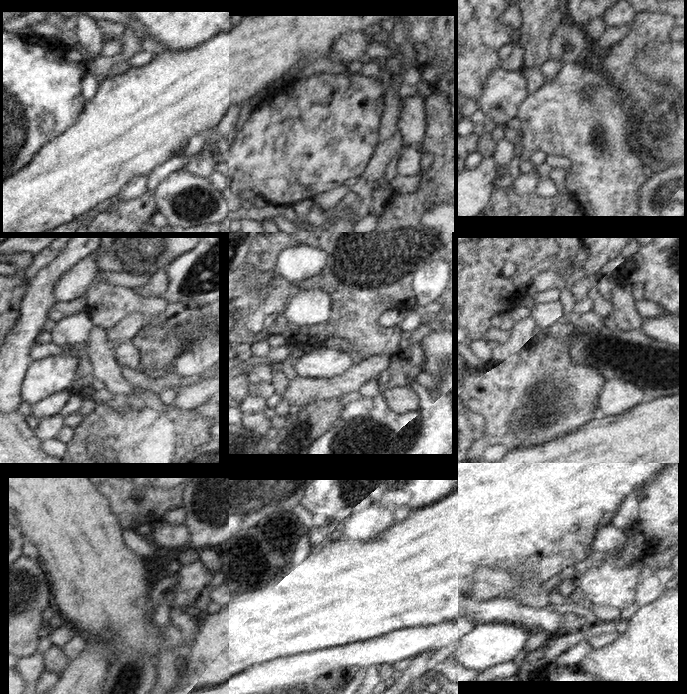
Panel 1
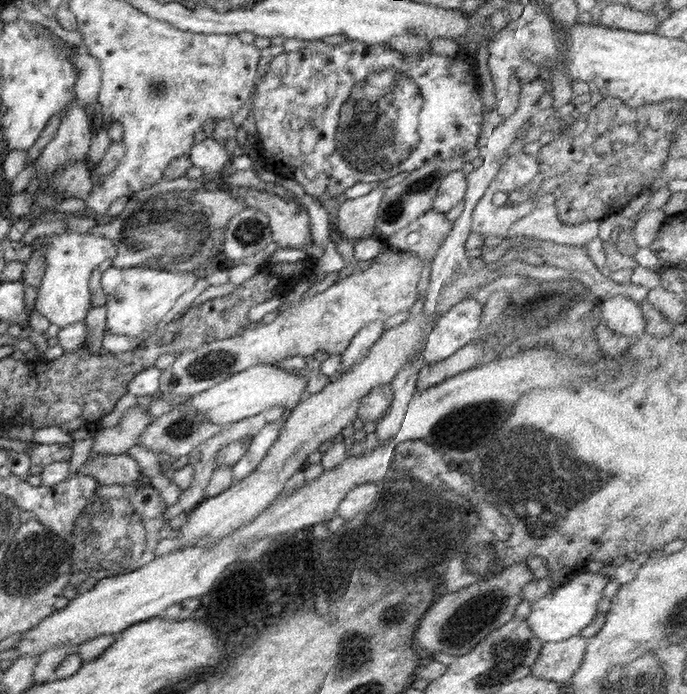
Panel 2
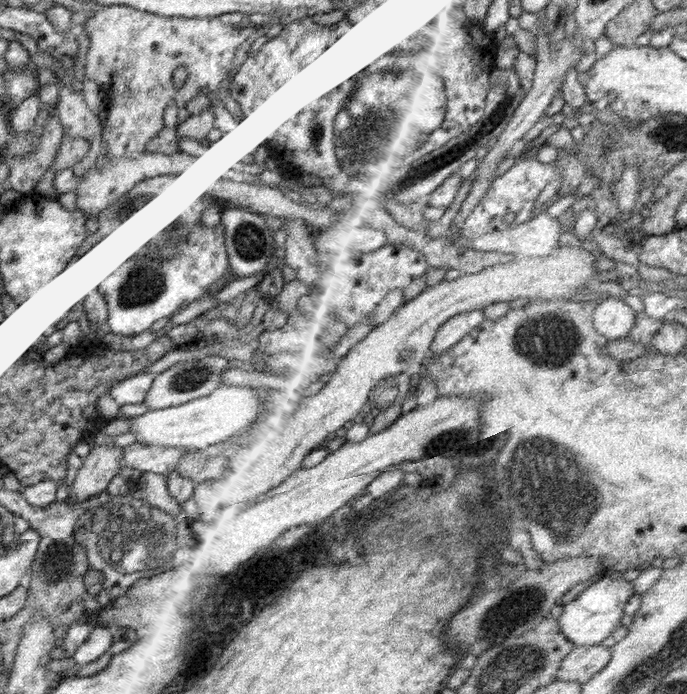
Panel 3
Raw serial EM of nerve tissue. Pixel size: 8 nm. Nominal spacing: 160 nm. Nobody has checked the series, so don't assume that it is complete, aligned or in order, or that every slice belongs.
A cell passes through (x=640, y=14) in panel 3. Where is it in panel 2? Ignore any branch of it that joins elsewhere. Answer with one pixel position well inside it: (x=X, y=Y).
(x=622, y=17)

